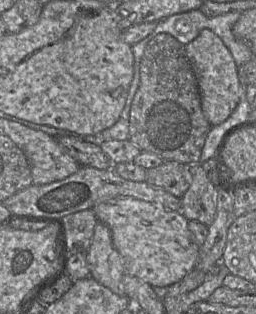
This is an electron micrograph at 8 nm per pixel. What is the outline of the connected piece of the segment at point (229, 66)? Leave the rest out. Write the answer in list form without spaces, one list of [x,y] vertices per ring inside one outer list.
[[[202,29],[194,40],[185,45],[185,52],[196,75],[202,111],[209,123],[217,126],[229,118],[240,100],[235,60],[221,38],[209,29]]]

